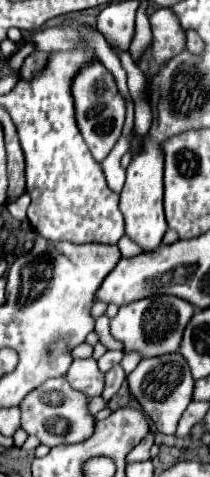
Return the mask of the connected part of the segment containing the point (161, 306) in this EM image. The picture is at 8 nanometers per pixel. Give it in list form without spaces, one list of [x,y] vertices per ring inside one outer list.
[[[150,296],[142,298],[134,304],[126,304],[118,310],[118,314],[110,320],[110,334],[116,340],[124,342],[124,352],[138,350],[144,358],[148,356],[162,356],[176,352],[182,340],[182,332],[190,318],[194,316],[192,304],[176,296]]]

